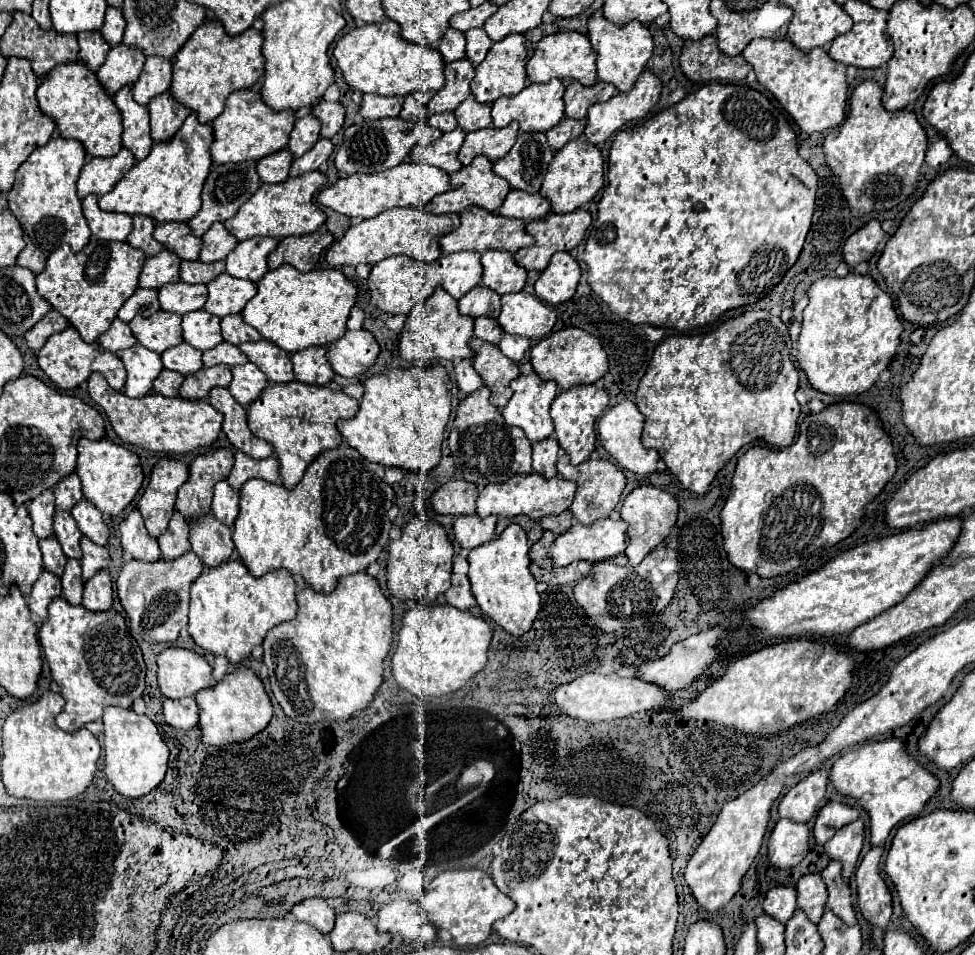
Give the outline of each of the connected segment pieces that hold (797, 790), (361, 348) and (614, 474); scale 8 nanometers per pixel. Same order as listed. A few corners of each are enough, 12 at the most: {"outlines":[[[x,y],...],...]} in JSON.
{"outlines":[[[827,770],[795,784],[779,816],[809,822],[827,790]],[[347,330],[327,348],[335,374],[357,378],[379,356],[367,330]],[[605,458],[557,472],[577,484],[571,514],[581,524],[607,518],[625,490],[623,472]]]}

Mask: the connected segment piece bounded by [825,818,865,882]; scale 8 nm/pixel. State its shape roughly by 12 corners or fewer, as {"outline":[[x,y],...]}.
{"outline":[[863,818],[845,824],[825,844],[829,858],[843,862],[849,882],[863,848]]}

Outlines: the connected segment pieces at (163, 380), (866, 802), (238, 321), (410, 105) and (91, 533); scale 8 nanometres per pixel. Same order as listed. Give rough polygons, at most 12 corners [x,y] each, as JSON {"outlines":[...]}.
{"outlines":[[[163,370],[153,390],[163,396],[179,396],[183,376]],[[901,738],[843,754],[829,780],[869,812],[873,846],[939,780]],[[241,314],[221,320],[223,340],[239,346],[261,340]],[[411,92],[403,100],[401,118],[427,120],[427,104],[435,92]],[[87,500],[71,510],[79,530],[105,546],[103,514]]]}

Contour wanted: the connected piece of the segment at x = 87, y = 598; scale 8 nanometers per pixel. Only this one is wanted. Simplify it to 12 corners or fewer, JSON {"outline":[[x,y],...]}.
{"outline":[[107,570],[85,582],[83,602],[91,612],[111,610],[113,582]]}

